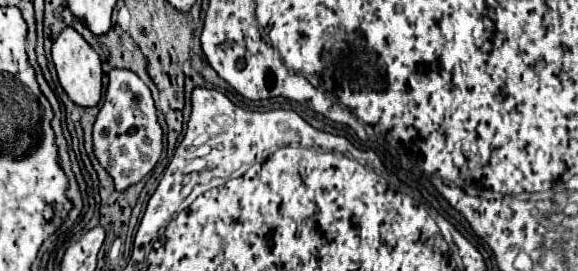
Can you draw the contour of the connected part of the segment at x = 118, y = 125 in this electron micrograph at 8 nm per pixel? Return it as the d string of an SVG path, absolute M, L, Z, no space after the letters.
M114 68L114 70L110 70L108 76L110 76L110 84L106 88L106 100L94 122L94 150L96 150L96 158L100 160L100 164L114 178L116 190L122 192L128 186L140 182L156 166L156 162L162 154L162 126L156 116L150 88L140 80L138 74L134 74L132 70L126 70L126 68Z

